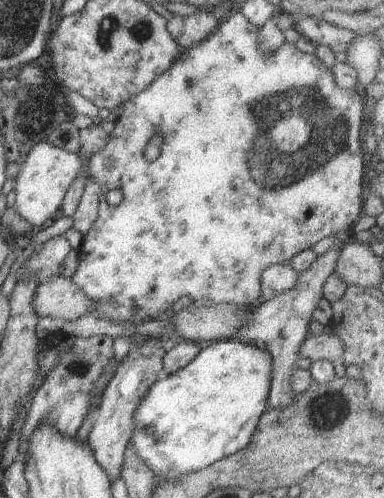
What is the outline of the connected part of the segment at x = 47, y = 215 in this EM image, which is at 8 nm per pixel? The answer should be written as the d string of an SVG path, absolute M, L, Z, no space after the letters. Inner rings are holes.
M48 141L36 142L17 174L11 202L25 221L34 226L42 226L44 222L60 215L66 191L84 167L85 160L80 155L55 147Z

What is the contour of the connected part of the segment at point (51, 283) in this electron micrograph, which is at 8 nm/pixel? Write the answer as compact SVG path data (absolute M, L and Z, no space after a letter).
M52 275L37 286L33 307L39 317L72 320L89 314L95 305L71 278Z

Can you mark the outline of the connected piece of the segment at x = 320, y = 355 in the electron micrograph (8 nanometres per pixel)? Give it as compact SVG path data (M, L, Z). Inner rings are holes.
M334 332L308 336L299 350L300 357L310 358L311 361L329 360L334 362L344 354L344 343Z

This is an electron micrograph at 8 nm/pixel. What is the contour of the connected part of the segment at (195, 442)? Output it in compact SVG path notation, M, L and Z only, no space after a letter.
M221 340L203 345L198 356L178 372L160 377L139 402L135 414L134 450L159 479L169 481L193 473L247 447L260 417L267 410L273 379L272 354L250 342Z

